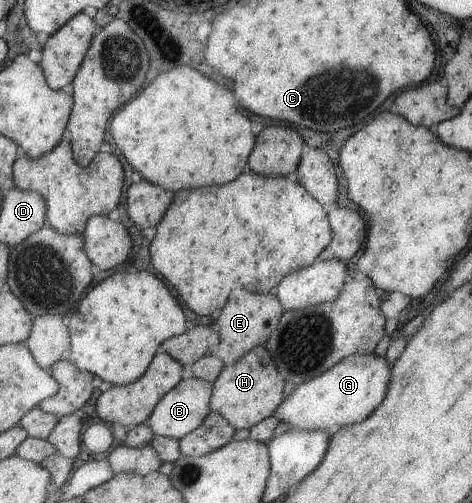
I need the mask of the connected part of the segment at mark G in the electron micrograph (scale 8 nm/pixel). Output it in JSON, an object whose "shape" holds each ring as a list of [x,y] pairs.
{"shape":[[[375,353],[348,355],[318,377],[296,386],[274,409],[273,415],[288,428],[300,431],[322,429],[333,432],[342,425],[358,423],[378,407],[378,401],[382,401],[390,383],[390,369],[386,359]]]}

